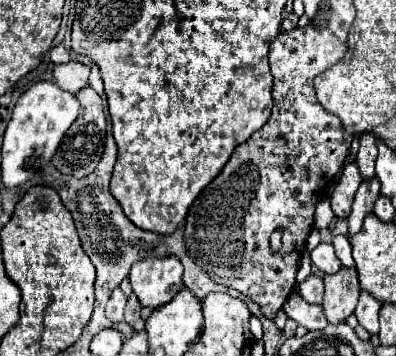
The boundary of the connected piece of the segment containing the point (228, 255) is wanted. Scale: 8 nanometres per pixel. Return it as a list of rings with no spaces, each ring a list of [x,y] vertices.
[[[309,24],[305,28],[293,28],[277,34],[277,38],[269,46],[275,100],[271,118],[261,130],[257,130],[249,140],[235,148],[221,174],[191,204],[185,220],[185,242],[189,258],[199,268],[203,268],[213,282],[235,288],[257,302],[267,318],[275,318],[277,310],[287,302],[289,292],[293,292],[295,274],[305,250],[305,238],[313,228],[313,216],[291,222],[287,220],[287,224],[275,224],[275,228],[283,228],[283,244],[277,252],[273,252],[269,238],[273,234],[271,222],[275,222],[275,212],[315,212],[315,204],[325,192],[327,176],[331,180],[347,158],[347,144],[343,138],[341,122],[337,120],[337,116],[325,112],[321,104],[317,104],[313,92],[313,78],[341,62],[345,52],[345,42],[337,40],[329,28],[319,30]]]

